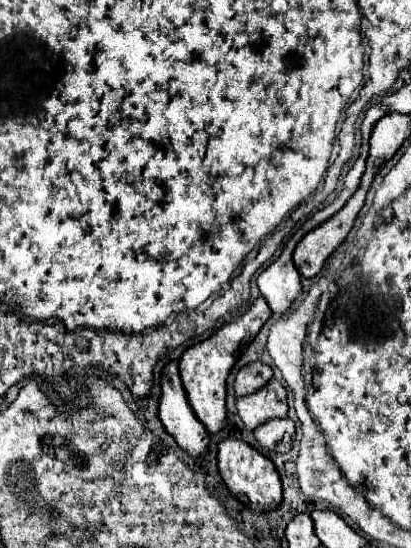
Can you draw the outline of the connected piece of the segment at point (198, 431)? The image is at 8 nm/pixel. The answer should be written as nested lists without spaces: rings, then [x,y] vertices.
[[[170,361],[162,371],[162,395],[160,395],[160,421],[176,443],[192,457],[204,455],[208,445],[208,431],[192,413],[182,379],[178,373],[178,361]]]

